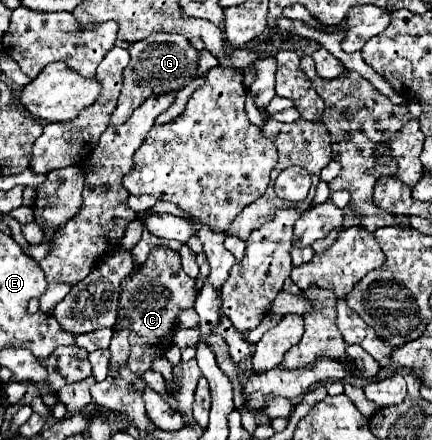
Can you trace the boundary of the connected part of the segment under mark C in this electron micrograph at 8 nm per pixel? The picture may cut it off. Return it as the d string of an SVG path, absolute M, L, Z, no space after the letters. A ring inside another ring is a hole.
M153 248L147 262L135 270L127 280L121 284L121 300L119 300L119 320L127 318L131 322L131 354L127 360L127 366L141 376L147 372L153 364L153 360L171 346L173 342L173 324L181 310L193 308L195 304L195 280L189 278L181 268L181 256L179 252L171 248Z

